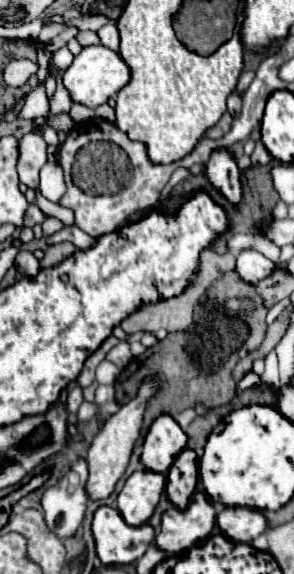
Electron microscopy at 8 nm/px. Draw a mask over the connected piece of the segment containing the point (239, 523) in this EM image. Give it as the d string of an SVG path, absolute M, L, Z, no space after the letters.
M225 507L217 515L217 527L237 543L251 543L267 529L267 519L259 509Z

